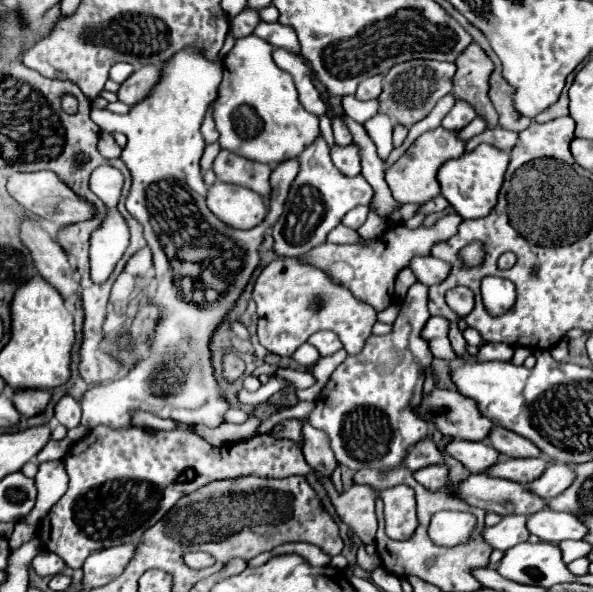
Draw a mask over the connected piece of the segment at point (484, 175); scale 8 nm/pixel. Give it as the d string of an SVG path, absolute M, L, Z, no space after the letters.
M480 144L476 150L464 152L460 158L452 158L444 162L438 170L438 182L442 188L442 196L452 204L452 208L464 220L482 218L496 206L496 198L502 188L508 162L510 162L510 154L490 144Z

